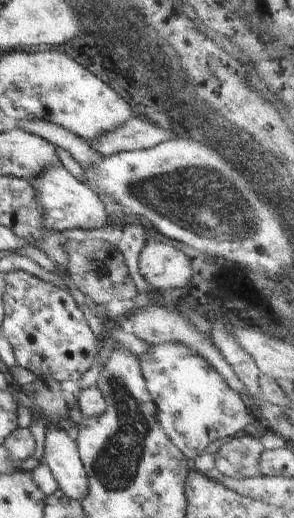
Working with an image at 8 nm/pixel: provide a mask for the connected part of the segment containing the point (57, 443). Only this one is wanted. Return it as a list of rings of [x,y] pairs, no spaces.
[[[47,424],[43,461],[66,496],[78,501],[87,494],[88,478],[78,446],[58,425]]]

